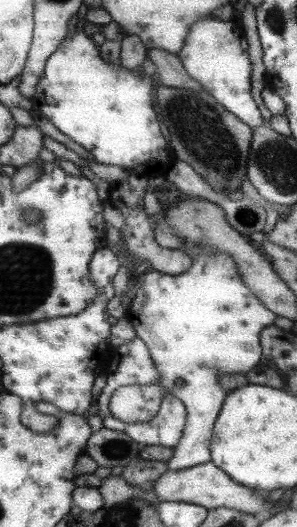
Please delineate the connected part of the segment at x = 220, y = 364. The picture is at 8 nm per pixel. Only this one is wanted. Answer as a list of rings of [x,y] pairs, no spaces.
[[[185,251],[191,259],[190,269],[180,275],[164,275],[158,272],[143,272],[137,279],[138,288],[124,313],[124,317],[132,324],[135,337],[139,337],[146,344],[149,356],[159,372],[158,384],[144,388],[116,389],[111,395],[108,408],[111,415],[126,423],[144,423],[150,421],[159,409],[164,392],[176,396],[187,410],[187,419],[184,424],[183,437],[178,445],[172,448],[172,455],[167,463],[168,471],[183,470],[198,464],[211,461],[211,433],[216,418],[223,407],[227,392],[219,384],[219,376],[223,373],[248,373],[260,361],[261,344],[259,334],[265,327],[273,325],[276,319],[275,312],[264,309],[263,303],[255,296],[243,282],[234,260],[224,252],[215,251],[207,254],[201,251]]]

